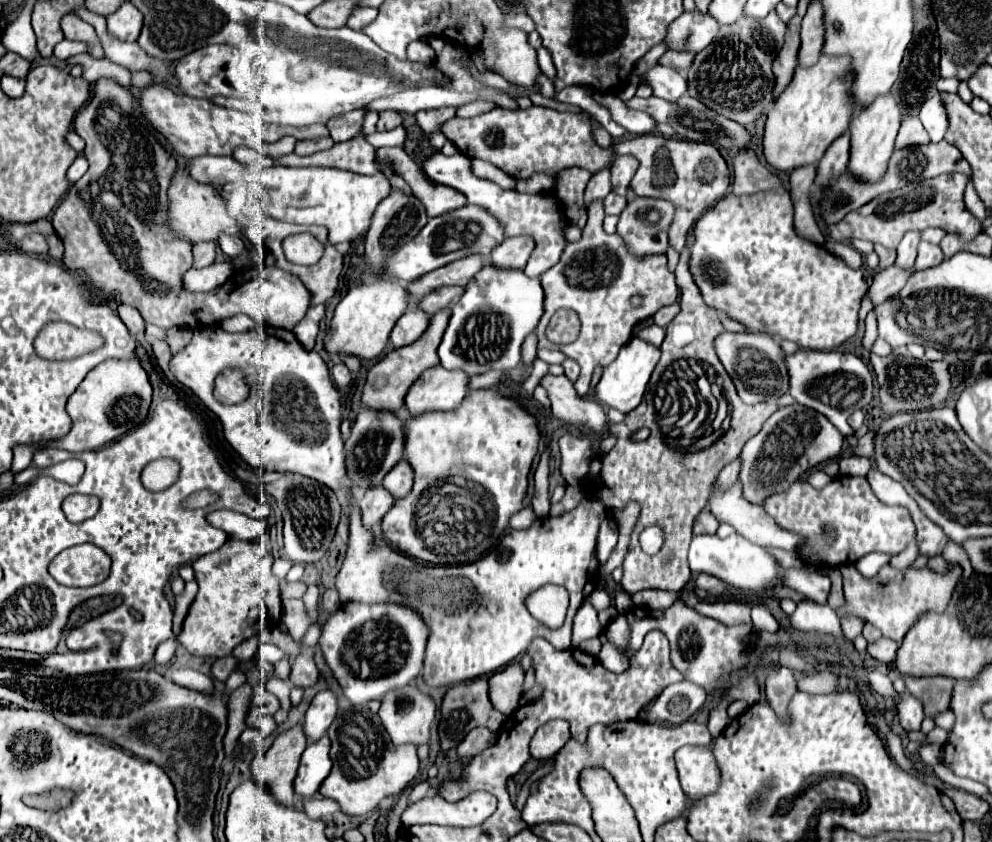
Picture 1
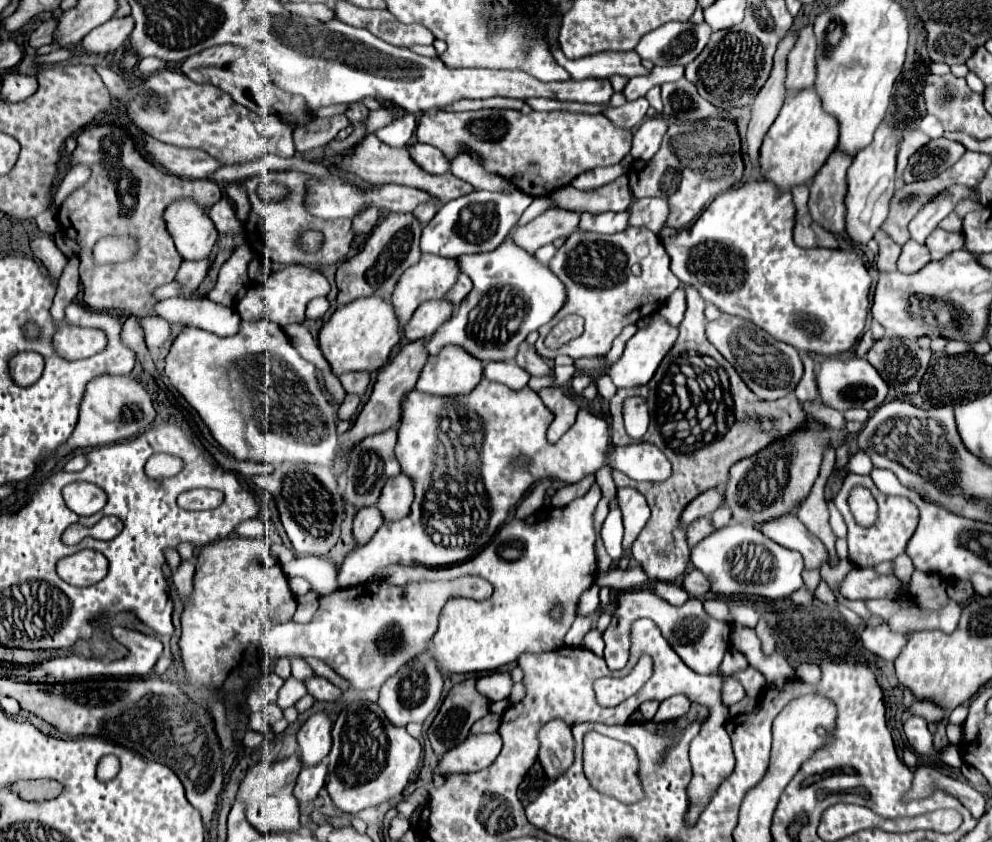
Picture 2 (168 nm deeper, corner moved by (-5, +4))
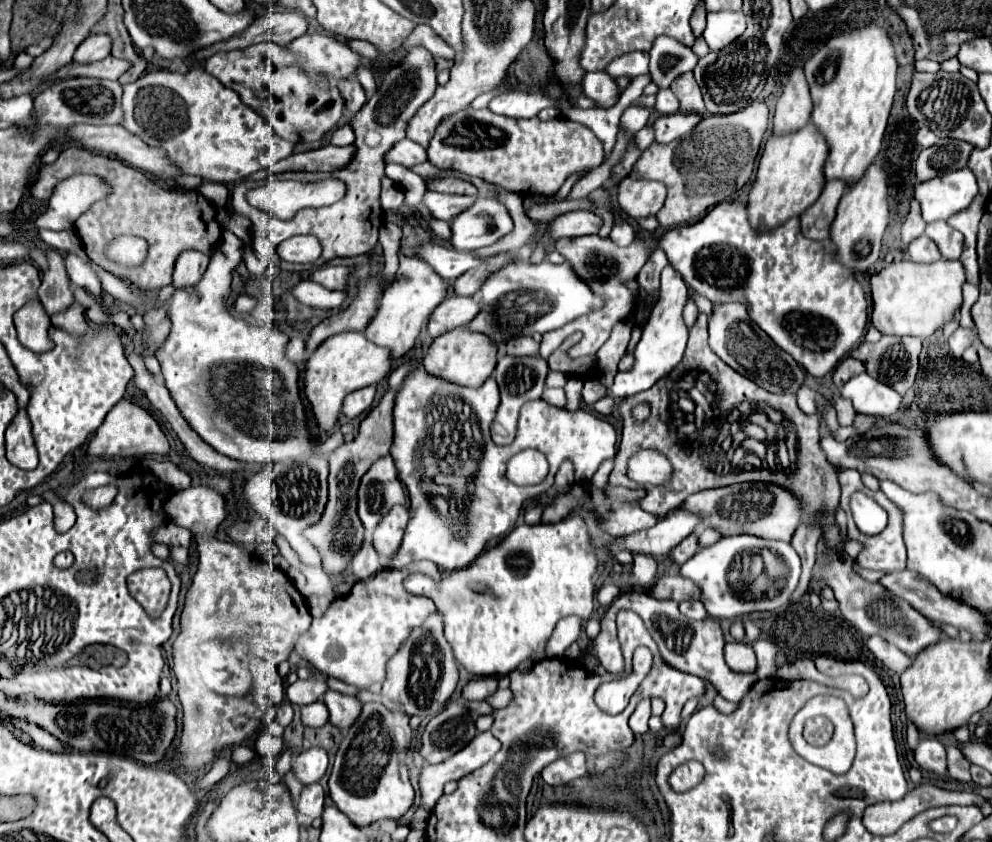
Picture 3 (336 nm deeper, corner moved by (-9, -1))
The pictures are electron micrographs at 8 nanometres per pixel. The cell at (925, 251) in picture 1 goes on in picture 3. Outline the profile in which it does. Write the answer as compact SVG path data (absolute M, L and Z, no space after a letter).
M945 221L927 225L925 235L935 241L943 259L953 261L953 259L961 257L961 253L963 253L963 235L959 231L955 231L953 227L949 227Z

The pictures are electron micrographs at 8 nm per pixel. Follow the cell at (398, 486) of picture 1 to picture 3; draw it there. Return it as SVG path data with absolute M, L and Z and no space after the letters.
M393 505L389 509L389 513L377 525L377 529L373 533L373 545L377 547L377 553L383 559L387 559L389 555L393 555L393 551L397 551L397 547L403 539L403 531L407 527L407 521L409 521L409 507L407 505Z

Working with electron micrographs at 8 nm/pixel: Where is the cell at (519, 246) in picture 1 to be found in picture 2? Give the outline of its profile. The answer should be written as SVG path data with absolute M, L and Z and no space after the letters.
M559 206L547 208L529 224L513 230L511 238L529 254L535 254L537 248L551 244L557 238L567 238L569 234L573 234L579 228L579 220L581 220L579 212L563 210Z

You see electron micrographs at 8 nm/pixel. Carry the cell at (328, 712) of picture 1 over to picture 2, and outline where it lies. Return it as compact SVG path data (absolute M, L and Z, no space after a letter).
M325 712L313 714L297 732L299 758L303 766L315 766L331 750L331 720Z

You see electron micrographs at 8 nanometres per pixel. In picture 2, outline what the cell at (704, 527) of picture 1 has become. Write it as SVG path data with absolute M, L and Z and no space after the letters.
M699 518L693 524L689 524L687 526L687 542L689 542L689 548L693 548L697 542L701 542L713 530L715 528L711 526L711 518Z

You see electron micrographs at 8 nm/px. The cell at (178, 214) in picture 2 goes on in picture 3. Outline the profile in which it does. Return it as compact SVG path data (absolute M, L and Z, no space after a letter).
M187 249L179 255L175 263L175 273L173 273L173 287L193 287L197 279L205 273L209 265L209 255L197 249Z

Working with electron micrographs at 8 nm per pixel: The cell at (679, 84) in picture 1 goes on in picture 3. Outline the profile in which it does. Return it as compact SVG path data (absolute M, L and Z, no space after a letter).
M637 51L637 53L627 53L611 63L607 63L605 73L611 77L637 77L649 73L649 53Z

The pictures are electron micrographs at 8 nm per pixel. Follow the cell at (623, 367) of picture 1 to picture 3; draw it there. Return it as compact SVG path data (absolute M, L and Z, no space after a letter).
M663 275L661 277L659 301L653 307L653 311L643 327L643 335L635 347L633 369L627 373L617 373L615 383L611 387L611 395L615 399L623 399L627 395L635 395L639 391L653 387L661 377L665 377L681 361L685 345L687 345L687 327L685 327L683 317L681 317L687 297L689 297L687 285L679 275Z

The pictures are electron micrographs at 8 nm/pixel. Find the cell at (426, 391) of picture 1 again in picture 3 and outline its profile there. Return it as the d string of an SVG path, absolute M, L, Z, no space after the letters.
M465 327L453 329L449 333L437 337L431 343L431 347L423 359L425 371L429 375L445 379L455 385L475 387L475 389L481 387L491 377L495 363L497 363L497 347L493 347L493 343L489 343L489 339L485 339L483 335L469 335L469 331L465 331Z

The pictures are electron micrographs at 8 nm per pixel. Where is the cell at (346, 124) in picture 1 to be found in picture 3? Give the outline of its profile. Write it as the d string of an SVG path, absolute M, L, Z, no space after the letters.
M349 124L339 127L332 135L331 144L337 146L346 146L347 143L353 143L355 135Z

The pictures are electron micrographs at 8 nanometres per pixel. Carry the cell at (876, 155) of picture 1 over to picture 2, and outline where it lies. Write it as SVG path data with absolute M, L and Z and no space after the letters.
M881 124L875 132L873 142L857 152L851 168L847 170L845 220L847 220L847 236L851 238L853 244L867 244L887 218L889 202L895 192L895 158L897 158L897 132L891 126Z

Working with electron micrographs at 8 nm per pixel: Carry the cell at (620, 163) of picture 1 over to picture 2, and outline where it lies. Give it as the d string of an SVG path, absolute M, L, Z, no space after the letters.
M647 118L639 130L633 134L633 148L631 154L635 160L649 160L659 150L659 144L665 136L669 122L665 118Z

